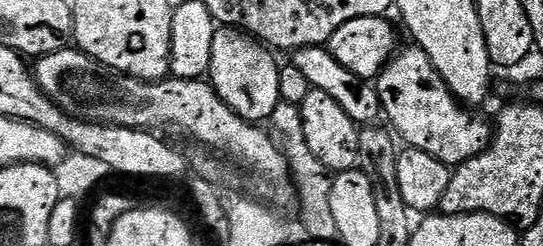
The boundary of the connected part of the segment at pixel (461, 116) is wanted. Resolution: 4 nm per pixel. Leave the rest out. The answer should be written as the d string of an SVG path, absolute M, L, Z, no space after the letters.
M411 45L408 51L402 51L377 77L383 115L394 134L406 146L421 149L452 169L487 150L493 138L492 124L490 127L485 120L467 112L470 110L455 98L419 46Z

